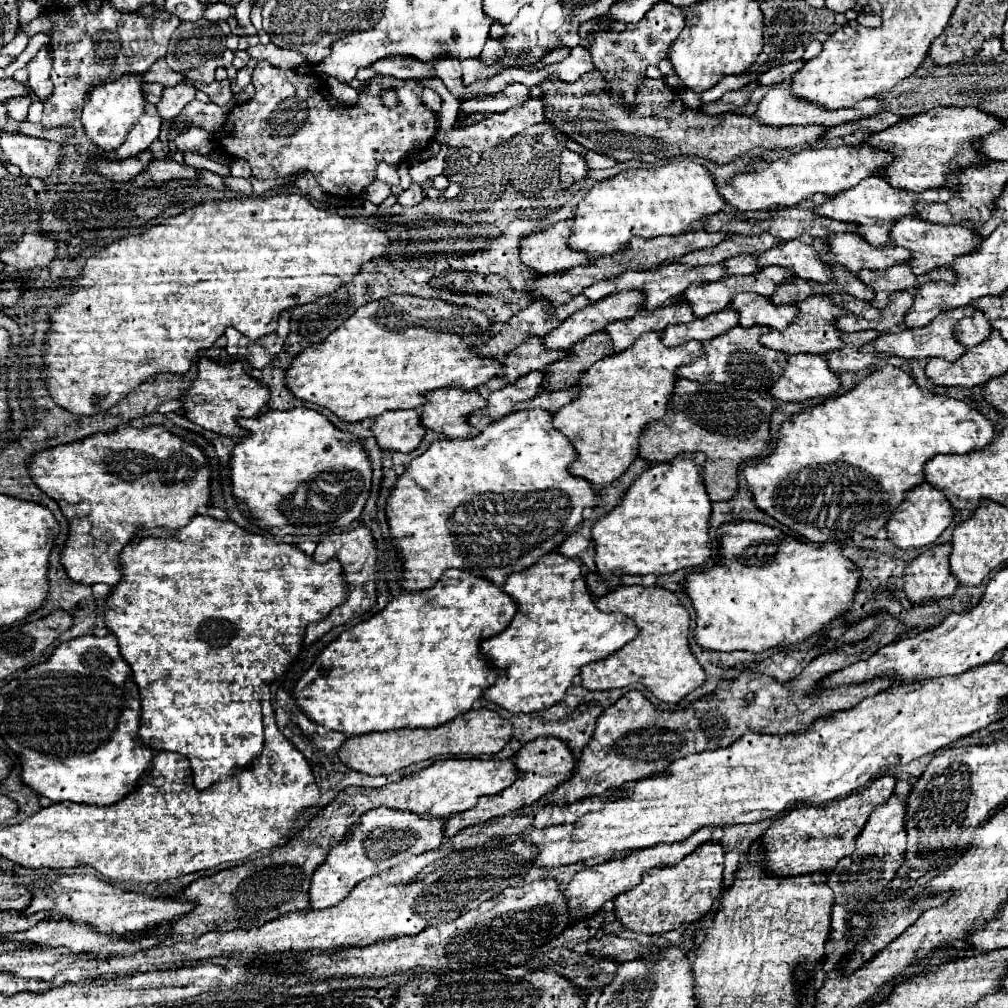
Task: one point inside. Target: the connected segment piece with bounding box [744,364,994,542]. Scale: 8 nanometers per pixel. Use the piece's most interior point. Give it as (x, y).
(843, 467)

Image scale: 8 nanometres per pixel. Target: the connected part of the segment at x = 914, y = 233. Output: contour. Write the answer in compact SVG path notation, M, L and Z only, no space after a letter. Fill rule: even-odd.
M912 216L912 218L900 218L900 222L896 222L896 226L892 226L892 244L910 250L908 266L912 266L912 272L918 276L918 274L924 274L924 272L940 268L940 266L950 266L956 256L972 252L980 244L980 238L976 238L976 234L972 230L968 230L960 224L942 226L942 224L930 224L930 222L924 222L920 218Z

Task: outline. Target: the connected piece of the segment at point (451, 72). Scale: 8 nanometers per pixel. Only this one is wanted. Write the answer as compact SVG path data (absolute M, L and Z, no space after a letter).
M444 54L444 58L438 58L434 62L436 68L436 76L446 84L446 88L458 96L458 88L462 88L462 70L460 70L460 60L456 58L448 58L448 54Z

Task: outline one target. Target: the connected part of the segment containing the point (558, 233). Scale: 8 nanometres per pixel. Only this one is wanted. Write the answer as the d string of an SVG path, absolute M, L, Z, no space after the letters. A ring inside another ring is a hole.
M558 222L548 228L530 230L526 238L520 240L520 260L536 274L564 272L574 266L592 264L594 260L586 252L570 250L566 244L570 236L568 222Z

